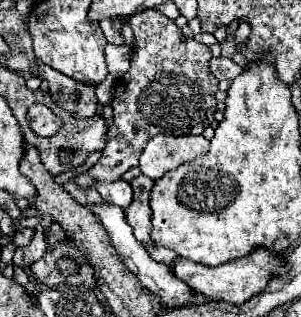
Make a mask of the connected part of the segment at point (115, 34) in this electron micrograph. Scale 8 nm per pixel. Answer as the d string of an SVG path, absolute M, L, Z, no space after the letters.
M107 17L99 25L101 25L101 29L103 29L103 33L105 33L109 43L123 45L123 39L121 39L121 25L123 25L123 21L119 17Z

